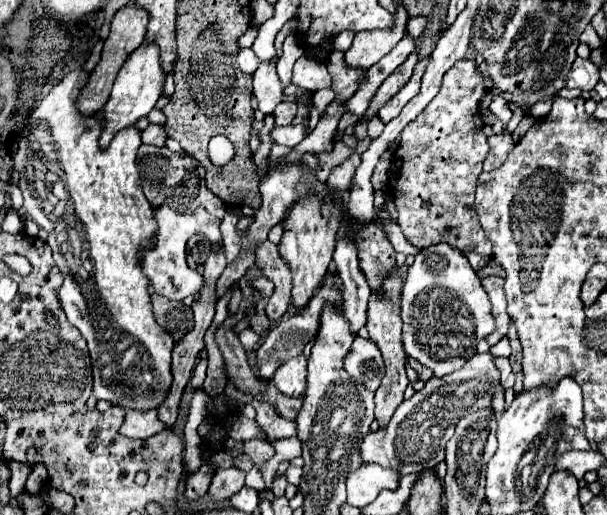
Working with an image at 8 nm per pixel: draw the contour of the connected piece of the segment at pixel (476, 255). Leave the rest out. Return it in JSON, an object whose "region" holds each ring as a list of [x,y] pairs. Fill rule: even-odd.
{"region":[[[464,59],[456,63],[444,75],[438,95],[424,113],[400,133],[400,145],[394,151],[394,171],[388,181],[404,237],[418,249],[436,245],[438,241],[458,247],[474,271],[484,269],[492,257],[492,243],[484,235],[474,209],[478,175],[490,149],[482,131],[480,99],[484,93],[484,77],[476,61]]]}

